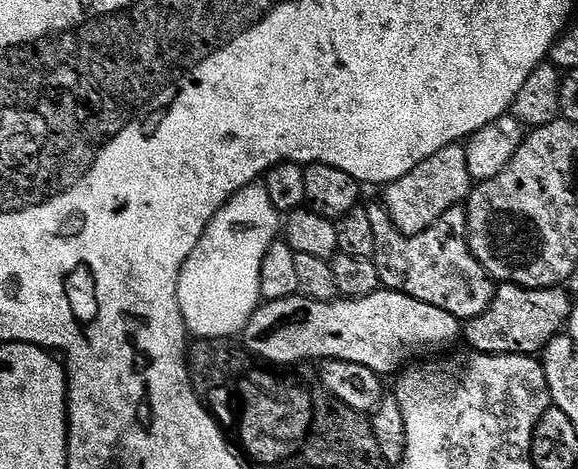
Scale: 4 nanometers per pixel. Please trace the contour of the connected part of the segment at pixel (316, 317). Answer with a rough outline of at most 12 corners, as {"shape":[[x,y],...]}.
{"shape":[[384,289],[272,300],[244,350],[270,365],[338,359],[400,372],[462,320]]}

